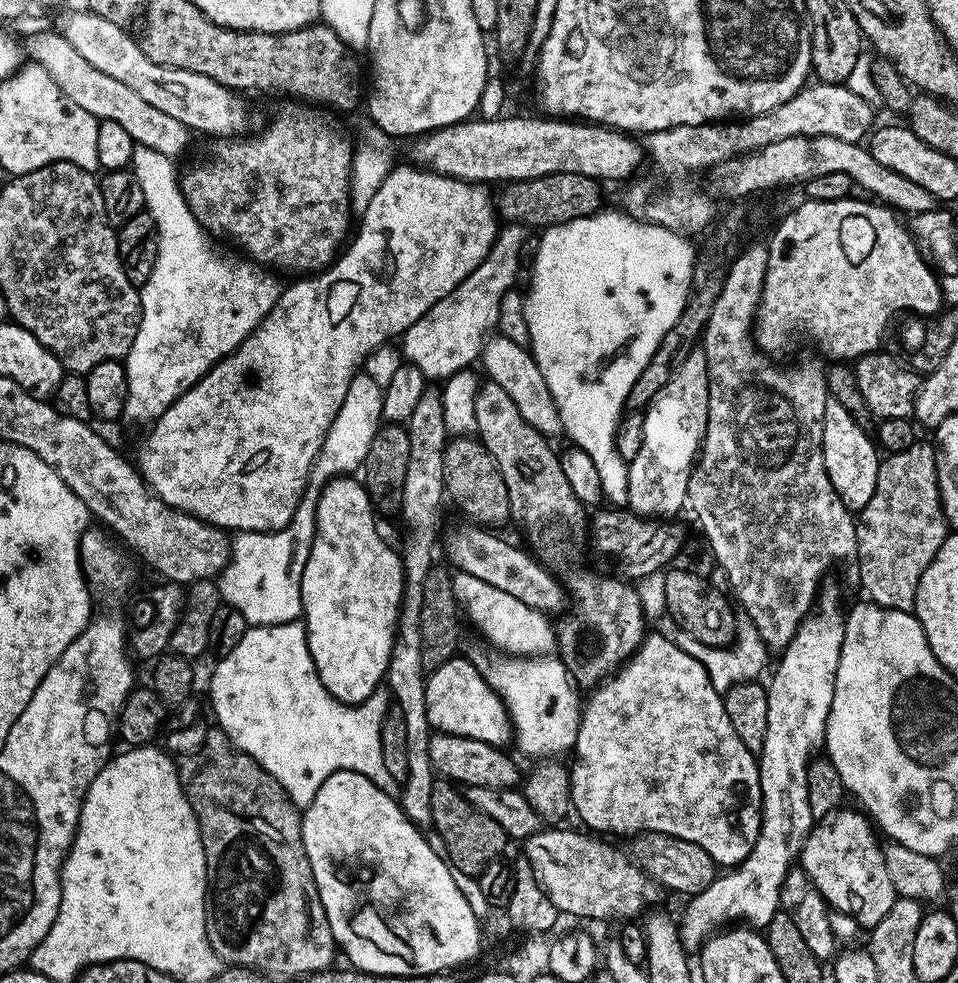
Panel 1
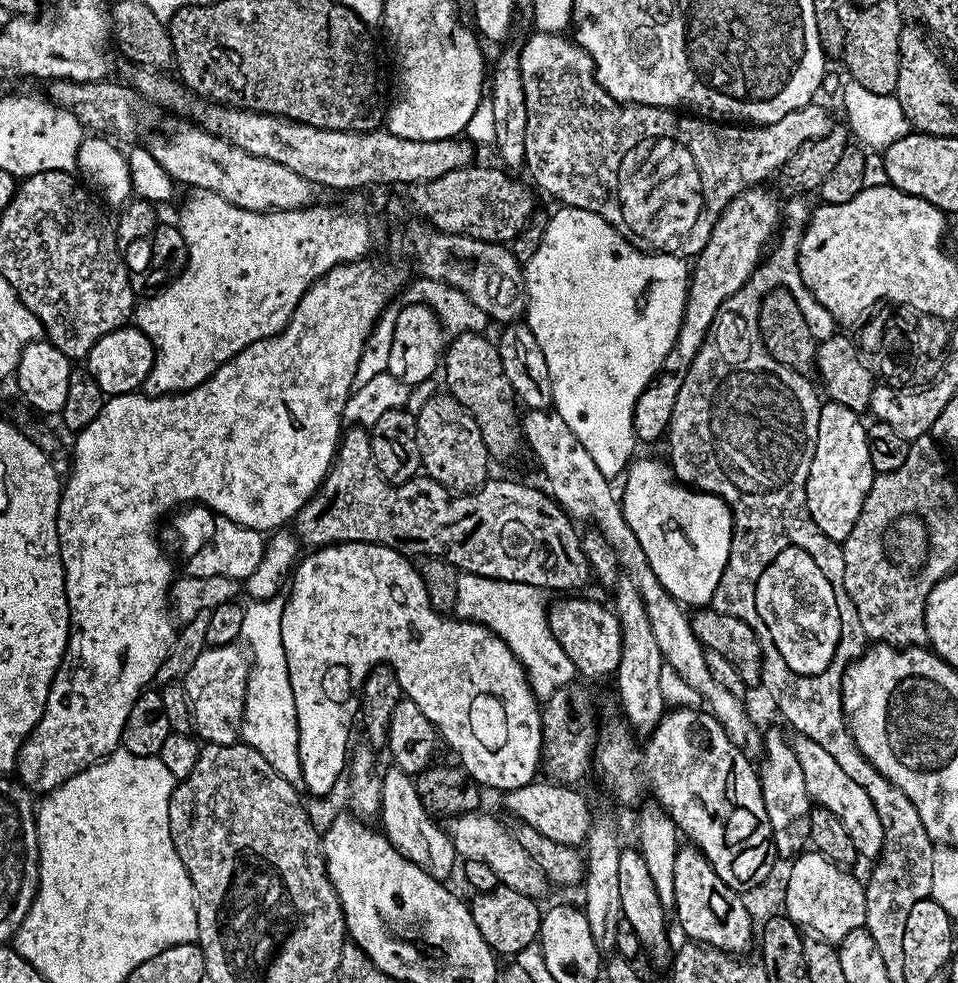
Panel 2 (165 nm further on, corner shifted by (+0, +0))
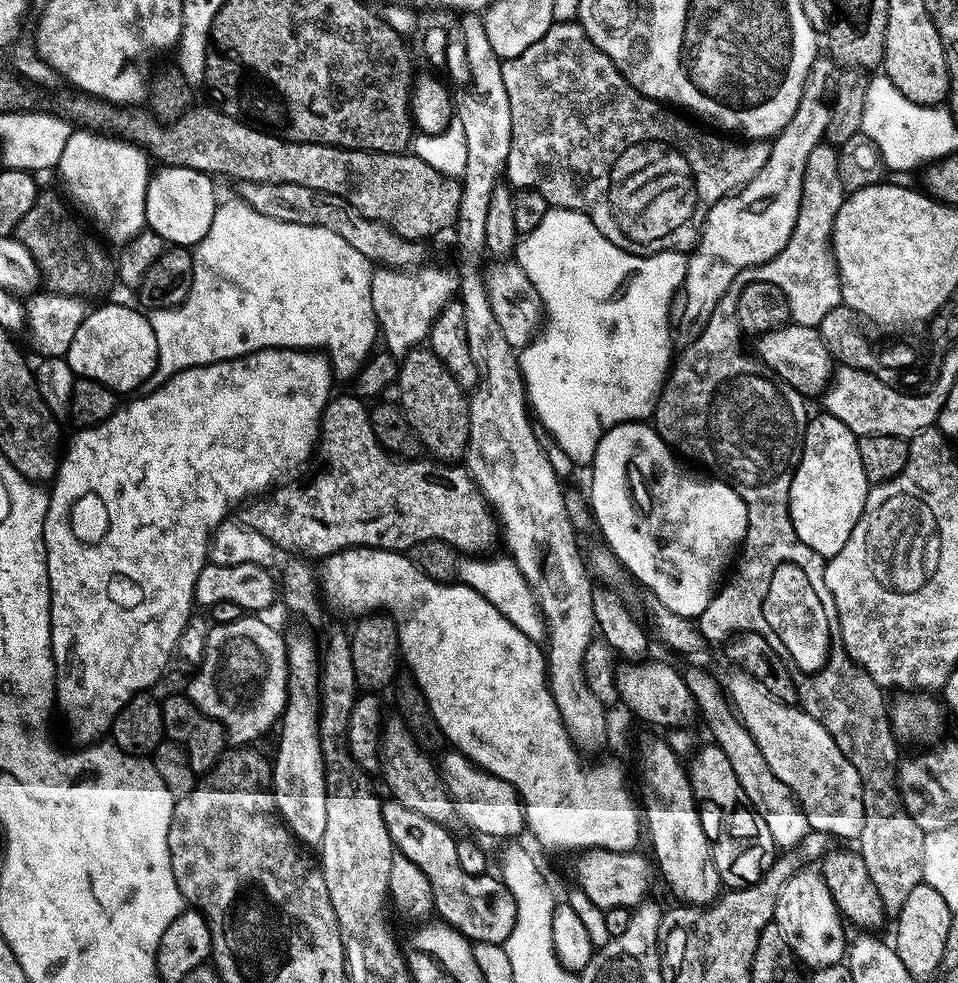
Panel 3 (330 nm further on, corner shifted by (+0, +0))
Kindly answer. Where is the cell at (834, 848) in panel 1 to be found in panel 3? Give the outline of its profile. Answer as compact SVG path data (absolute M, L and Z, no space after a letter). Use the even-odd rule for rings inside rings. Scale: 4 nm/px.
M819 871L795 872L786 882L786 886L782 886L776 903L774 923L780 927L782 934L786 934L790 942L790 950L801 965L839 964L845 959L844 928L846 929L846 924Z

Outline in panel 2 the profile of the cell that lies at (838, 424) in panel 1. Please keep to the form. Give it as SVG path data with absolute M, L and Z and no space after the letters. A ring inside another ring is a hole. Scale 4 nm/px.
M824 402L820 405L820 417L818 418L818 438L816 439L816 445L814 446L814 454L812 455L812 461L810 462L810 474L806 478L806 507L810 518L818 526L818 530L822 530L822 534L826 534L832 540L842 542L850 534L850 530L854 530L854 522L858 518L858 514L862 510L862 506L866 502L866 494L870 490L872 485L873 471L872 463L870 462L870 446L866 446L866 438L868 437L868 429L865 421L860 421L861 417L854 410L850 410L846 406L841 404L833 404L831 402Z

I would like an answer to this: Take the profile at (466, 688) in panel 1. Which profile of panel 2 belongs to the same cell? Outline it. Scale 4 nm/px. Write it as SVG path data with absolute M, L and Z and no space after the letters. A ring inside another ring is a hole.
M337 542L334 544L327 545L322 548L318 548L307 553L309 556L299 561L295 565L294 575L291 577L292 580L292 593L287 593L284 609L282 610L282 646L286 650L286 662L288 663L288 673L290 674L290 690L294 694L294 710L296 711L296 722L298 724L298 754L300 755L300 780L302 784L305 784L306 787L309 788L310 791L313 792L316 796L324 796L328 791L331 790L332 787L335 786L336 783L341 783L342 777L346 772L346 761L350 756L350 743L348 744L348 699L359 697L360 687L364 685L364 679L368 677L369 668L373 667L377 662L383 662L387 667L393 668L396 671L396 677L398 678L398 682L400 683L401 693L407 699L414 701L418 706L418 710L422 710L422 714L426 714L426 718L431 724L436 728L439 739L441 741L444 740L449 744L450 747L453 748L454 751L460 755L460 761L458 761L459 767L464 769L466 773L472 777L476 781L476 783L480 786L485 786L485 784L489 784L492 788L500 788L499 790L511 790L514 788L521 788L524 784L531 784L533 781L537 779L537 774L541 771L541 752L543 750L543 740L542 740L542 722L540 721L541 714L541 705L538 703L535 696L532 694L532 687L528 684L528 677L524 671L524 668L520 665L520 659L512 653L506 646L504 642L502 642L498 637L493 634L493 632L489 628L485 628L482 624L473 624L471 620L466 620L463 618L453 618L448 614L441 614L439 612L435 612L432 609L431 602L428 601L428 595L426 594L426 586L422 582L422 578L418 573L416 573L415 563L405 553L395 552L392 548L387 548L386 546L382 546L381 544L357 544L355 542Z

